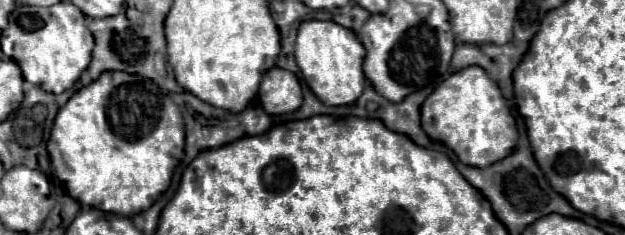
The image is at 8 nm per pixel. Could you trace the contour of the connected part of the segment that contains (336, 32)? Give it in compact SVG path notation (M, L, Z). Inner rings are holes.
M307 20L297 30L295 58L305 82L323 104L327 106L353 104L361 96L365 86L365 74L363 74L365 46L357 40L353 30L343 28L335 22Z

